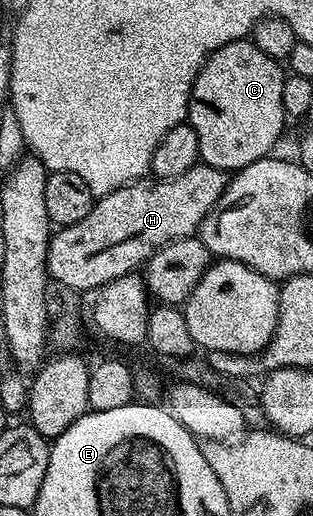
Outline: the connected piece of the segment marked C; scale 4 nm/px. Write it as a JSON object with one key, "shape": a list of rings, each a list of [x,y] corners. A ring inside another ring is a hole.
{"shape":[[[249,38],[233,39],[228,45],[224,45],[220,49],[211,51],[206,56],[206,63],[200,69],[200,73],[196,77],[196,81],[192,85],[192,93],[190,94],[190,110],[188,112],[188,122],[192,125],[192,129],[196,129],[196,141],[200,141],[199,160],[207,163],[210,167],[215,167],[227,173],[237,173],[243,171],[248,165],[252,165],[252,161],[260,161],[267,158],[271,154],[270,151],[278,143],[278,138],[282,135],[282,130],[286,127],[288,116],[284,109],[284,71],[281,71],[279,60],[268,57],[268,53],[264,53],[264,49],[256,49],[256,45]]]}

